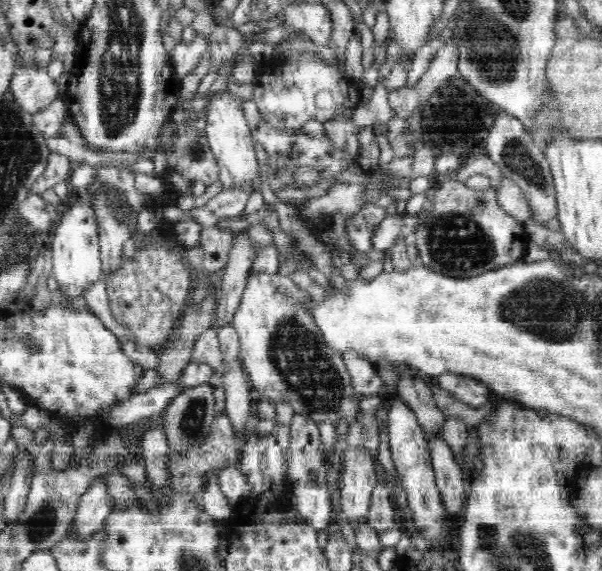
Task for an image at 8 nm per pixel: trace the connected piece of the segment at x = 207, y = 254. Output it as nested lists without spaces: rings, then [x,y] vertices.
[[[210,228],[202,232],[202,265],[208,272],[216,272],[220,268],[226,268],[229,264],[230,250],[232,250],[232,232]]]

